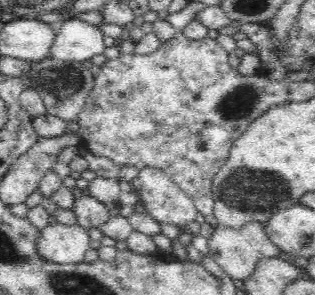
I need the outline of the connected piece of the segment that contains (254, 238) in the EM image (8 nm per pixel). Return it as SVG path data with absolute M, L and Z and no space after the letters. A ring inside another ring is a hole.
M249 222L243 227L233 229L232 227L216 225L214 232L208 239L209 255L225 270L225 273L233 279L247 279L256 268L261 258L277 257L280 247L273 243L272 239L265 233L265 222Z

